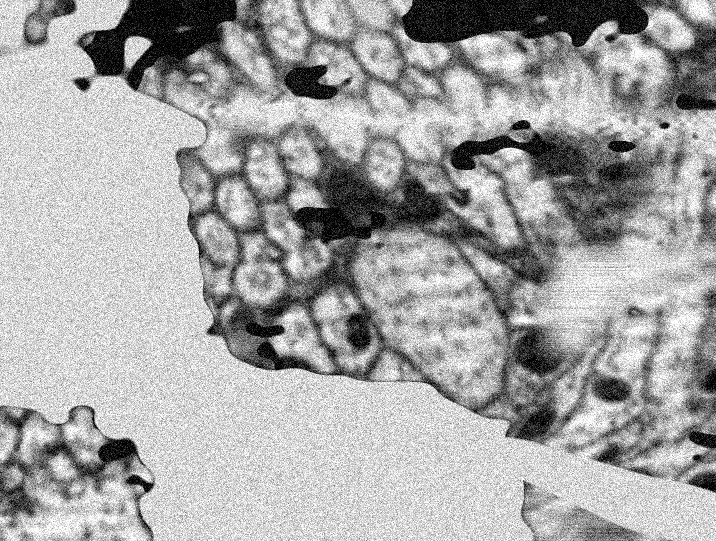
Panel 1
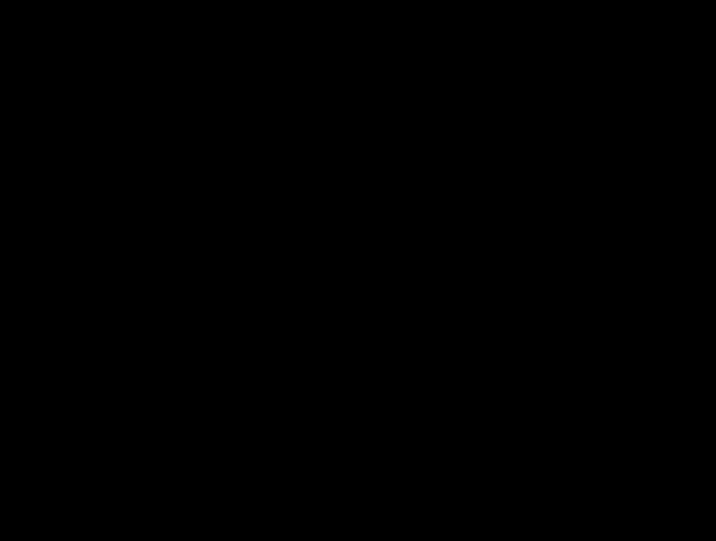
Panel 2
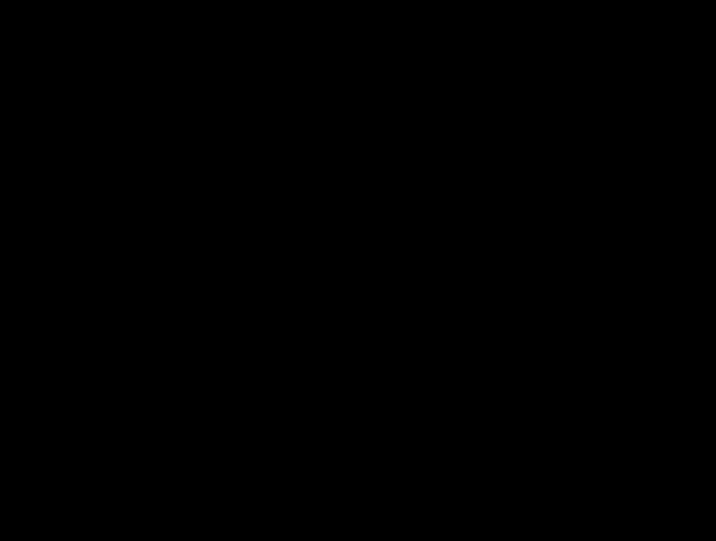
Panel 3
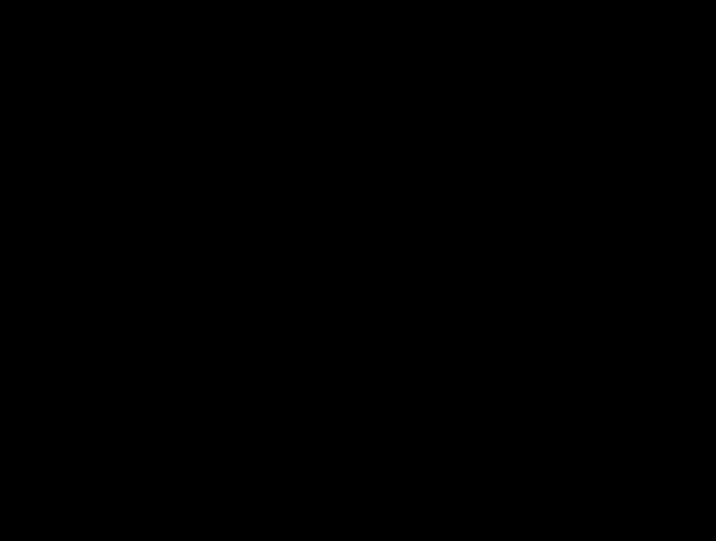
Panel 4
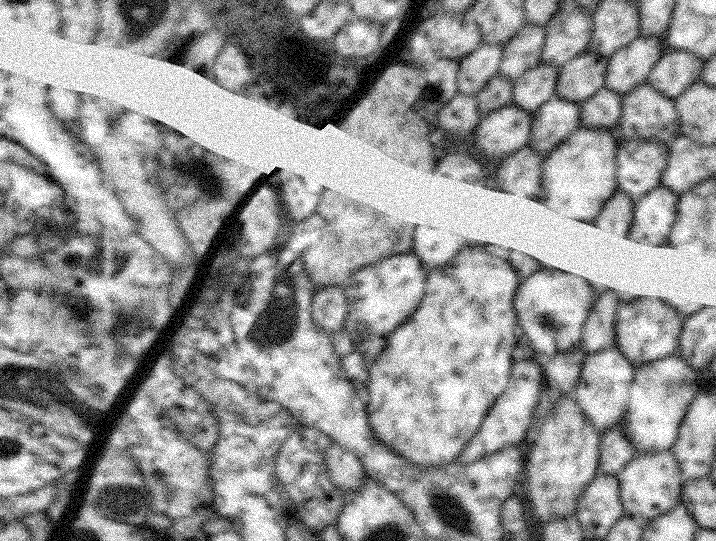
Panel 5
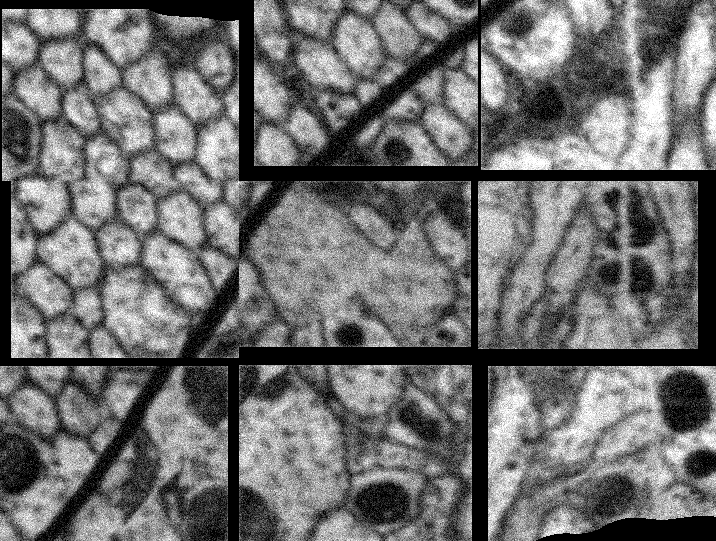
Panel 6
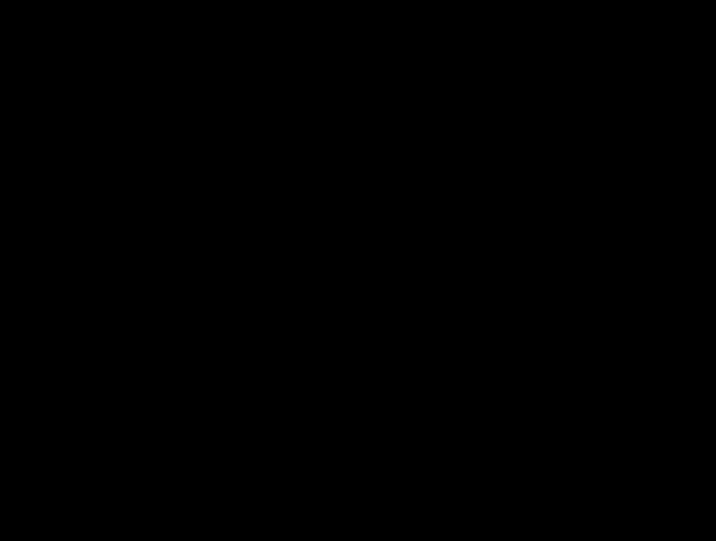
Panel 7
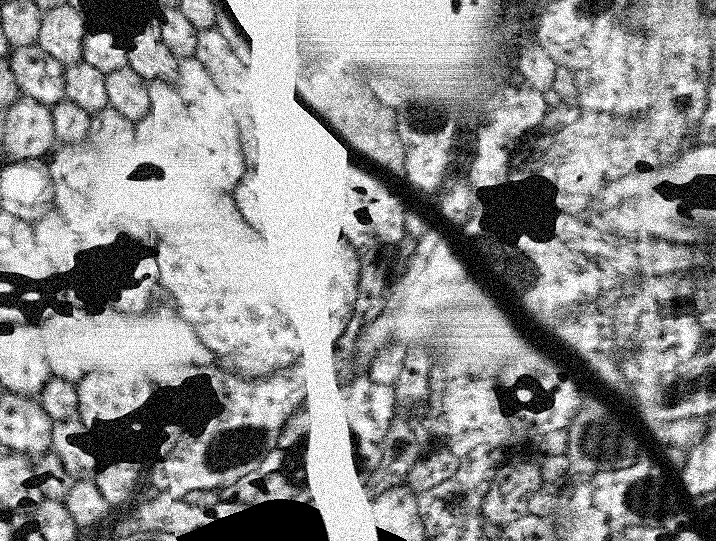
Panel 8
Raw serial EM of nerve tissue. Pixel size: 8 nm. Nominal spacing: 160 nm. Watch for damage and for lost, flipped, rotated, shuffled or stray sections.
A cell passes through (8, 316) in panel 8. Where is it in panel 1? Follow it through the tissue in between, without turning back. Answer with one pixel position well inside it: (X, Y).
(87, 437)

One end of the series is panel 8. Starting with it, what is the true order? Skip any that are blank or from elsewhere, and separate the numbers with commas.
8, 5, 6, 1

